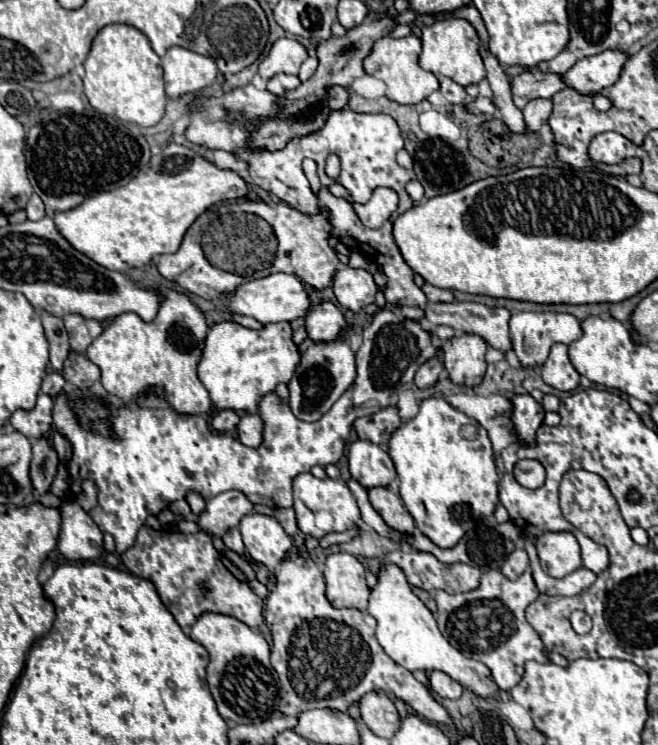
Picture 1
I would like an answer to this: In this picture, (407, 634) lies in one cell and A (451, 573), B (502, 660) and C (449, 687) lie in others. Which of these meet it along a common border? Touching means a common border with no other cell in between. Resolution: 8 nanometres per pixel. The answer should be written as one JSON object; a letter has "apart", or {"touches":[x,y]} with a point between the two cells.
{"A":{"touches":[399,569]},"B":{"touches":[468,656]},"C":{"touches":[448,676]}}

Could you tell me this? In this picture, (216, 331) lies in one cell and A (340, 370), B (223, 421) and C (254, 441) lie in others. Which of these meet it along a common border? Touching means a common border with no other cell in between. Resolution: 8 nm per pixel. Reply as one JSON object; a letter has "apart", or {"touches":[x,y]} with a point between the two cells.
{"A":{"touches":[295,369]},"B":{"touches":[231,409]},"C":{"touches":[249,414]}}

